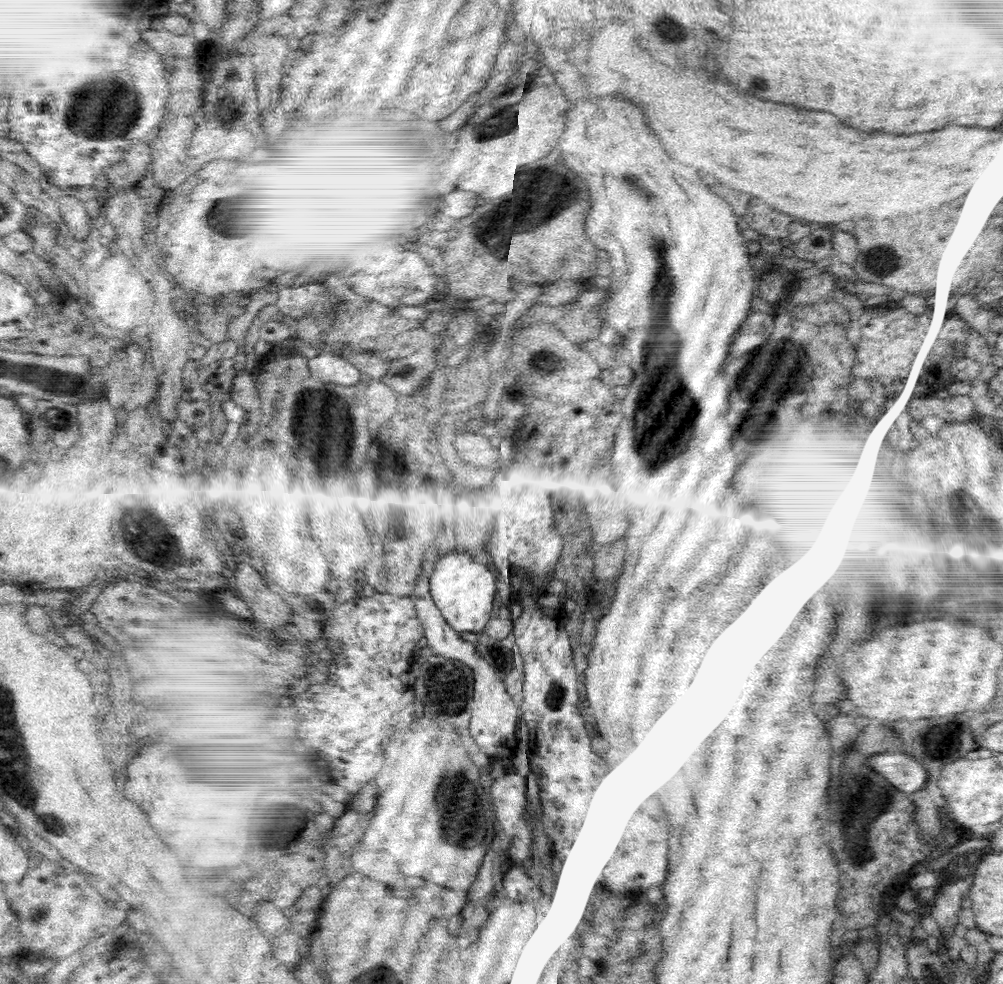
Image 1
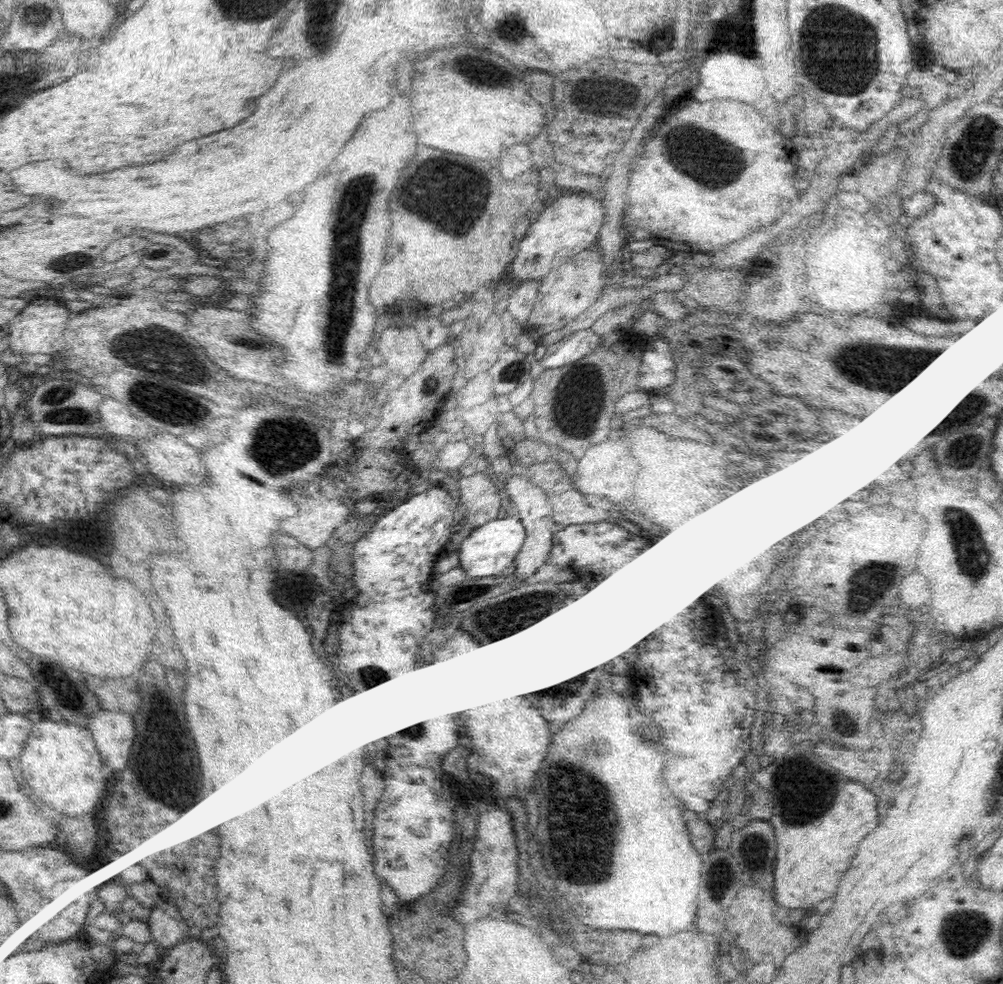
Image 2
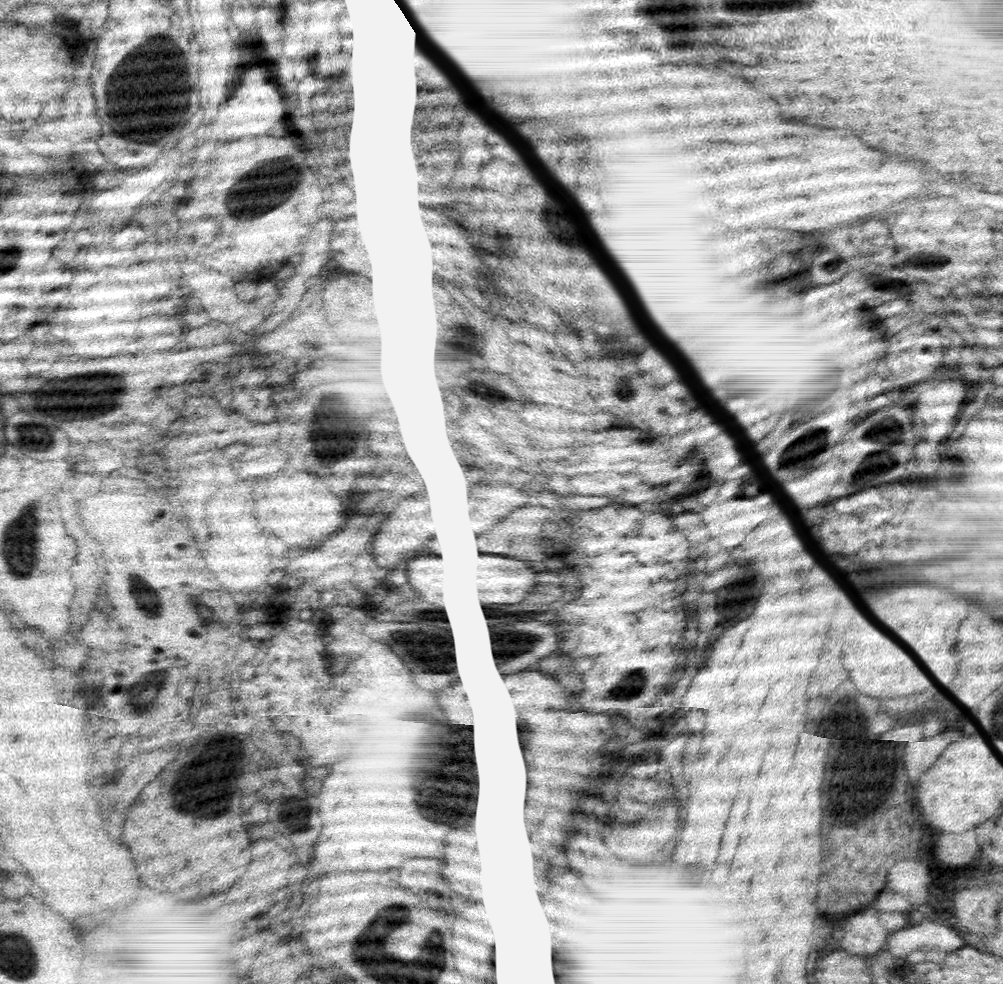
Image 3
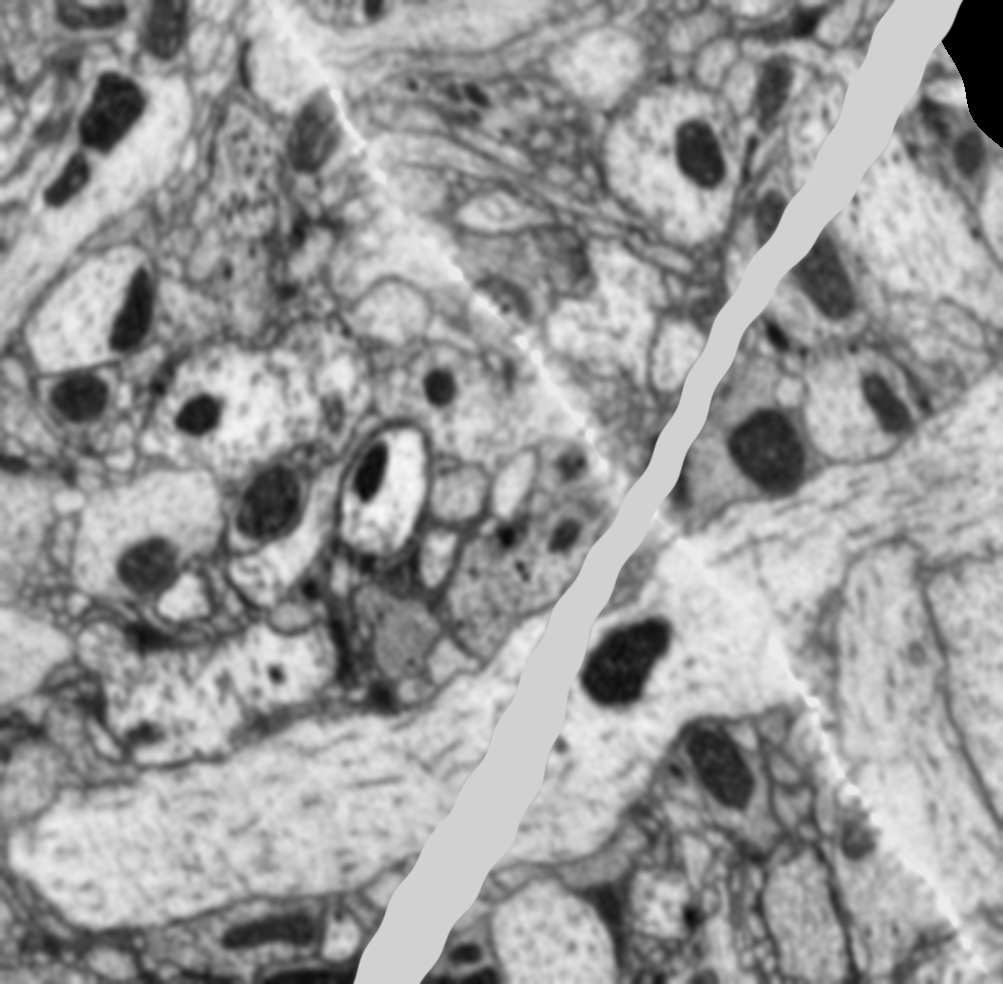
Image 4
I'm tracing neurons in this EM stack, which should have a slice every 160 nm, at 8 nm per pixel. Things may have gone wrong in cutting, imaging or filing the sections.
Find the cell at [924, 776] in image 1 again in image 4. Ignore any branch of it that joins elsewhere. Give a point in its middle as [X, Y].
[344, 939]

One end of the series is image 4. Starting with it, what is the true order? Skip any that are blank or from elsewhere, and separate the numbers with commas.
4, 1, 2, 3

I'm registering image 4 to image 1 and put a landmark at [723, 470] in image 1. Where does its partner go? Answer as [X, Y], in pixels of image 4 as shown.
[626, 761]

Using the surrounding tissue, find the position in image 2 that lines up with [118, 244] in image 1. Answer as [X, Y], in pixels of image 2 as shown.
[837, 202]

